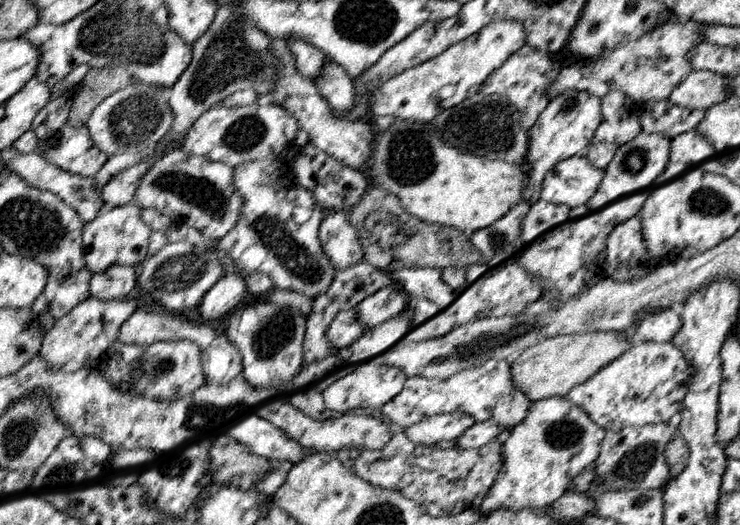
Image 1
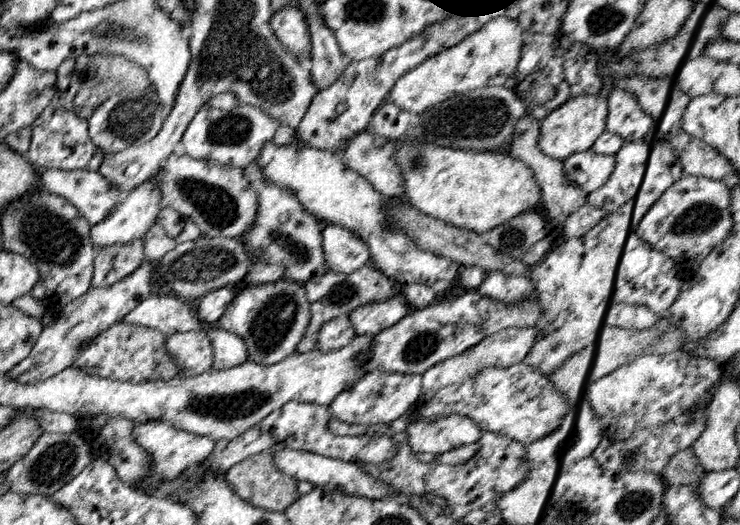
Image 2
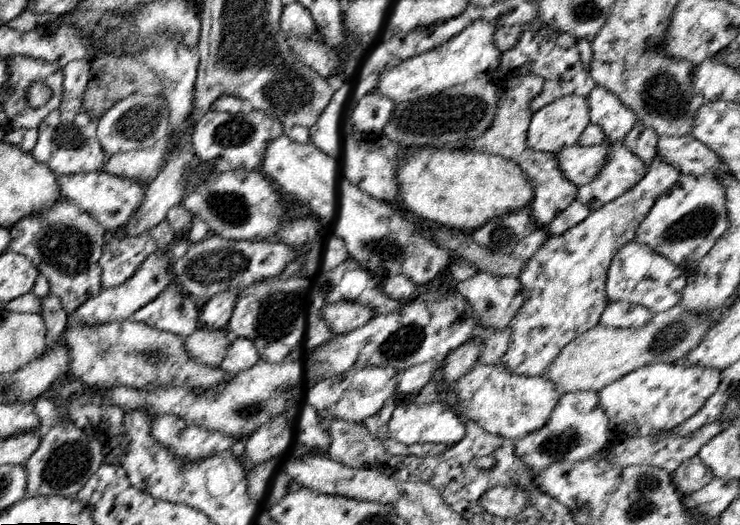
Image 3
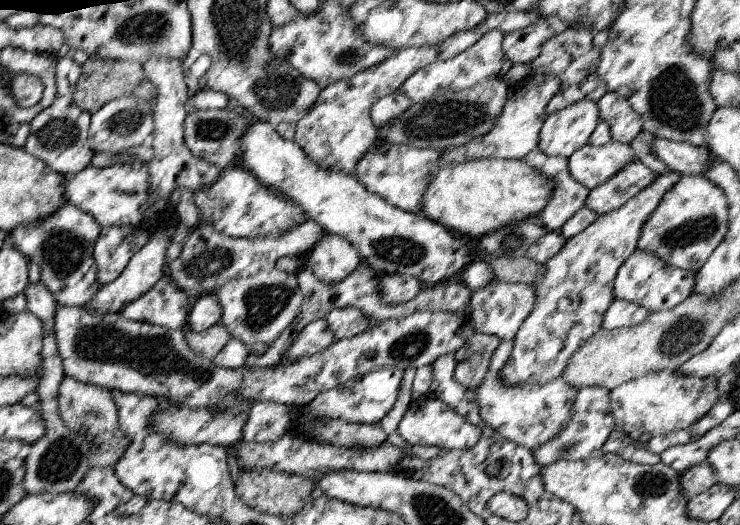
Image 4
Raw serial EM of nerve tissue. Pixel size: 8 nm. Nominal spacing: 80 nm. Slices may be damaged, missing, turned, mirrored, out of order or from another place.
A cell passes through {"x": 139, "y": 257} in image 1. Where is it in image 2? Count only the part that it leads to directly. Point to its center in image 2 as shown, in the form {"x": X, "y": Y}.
{"x": 138, "y": 210}

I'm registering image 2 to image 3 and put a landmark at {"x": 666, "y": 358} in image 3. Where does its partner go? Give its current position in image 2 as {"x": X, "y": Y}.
{"x": 662, "y": 356}

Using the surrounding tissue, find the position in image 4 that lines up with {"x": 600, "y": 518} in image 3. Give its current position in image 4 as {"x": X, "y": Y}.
{"x": 606, "y": 520}

